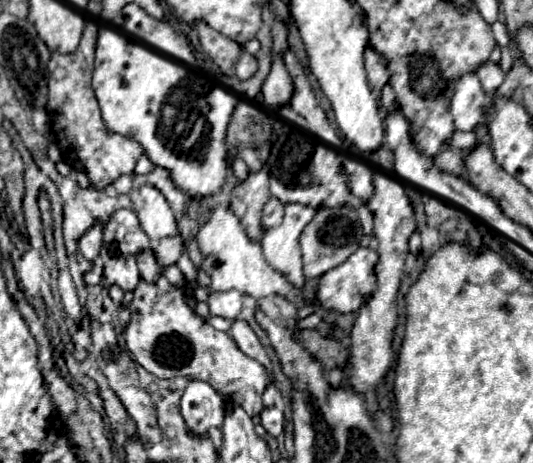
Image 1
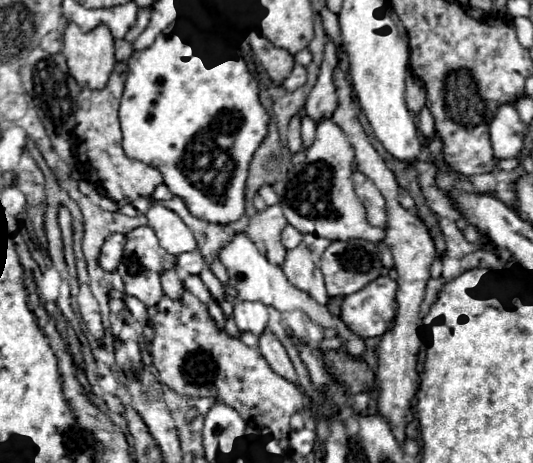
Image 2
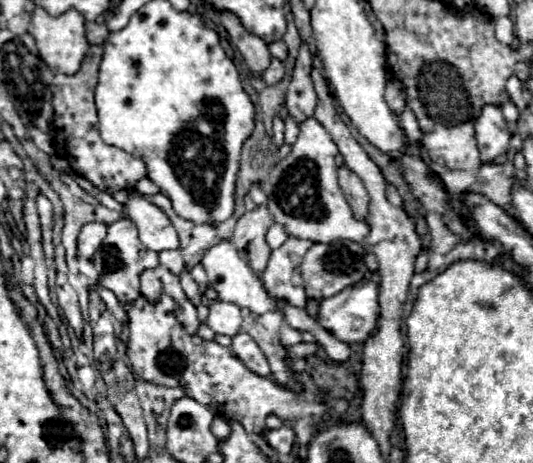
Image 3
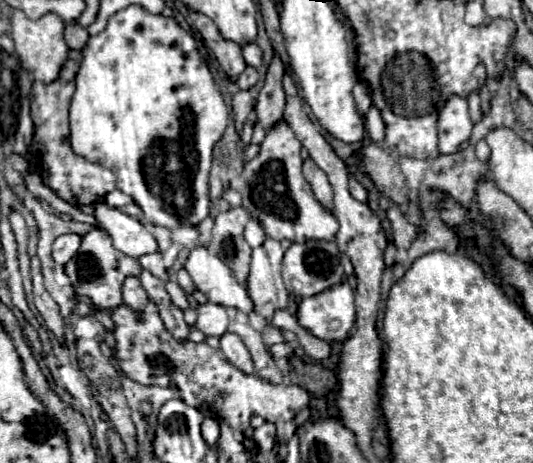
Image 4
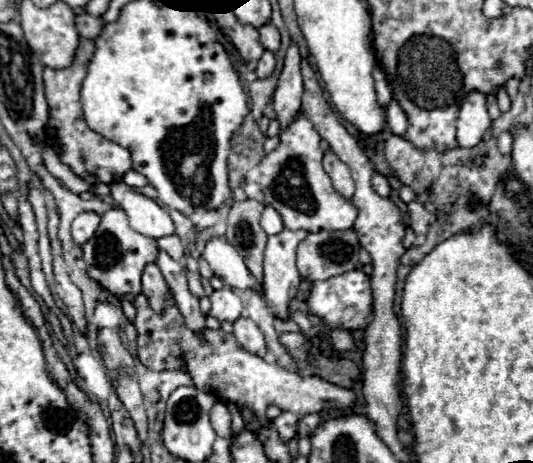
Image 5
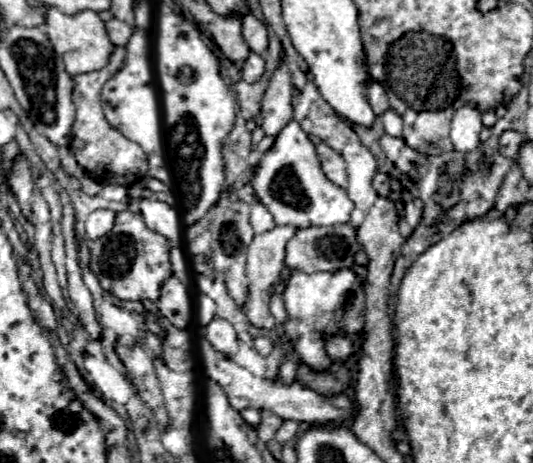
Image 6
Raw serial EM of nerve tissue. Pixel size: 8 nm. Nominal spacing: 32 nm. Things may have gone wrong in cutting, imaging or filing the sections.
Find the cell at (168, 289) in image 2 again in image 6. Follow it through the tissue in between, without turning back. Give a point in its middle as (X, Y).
(176, 304)

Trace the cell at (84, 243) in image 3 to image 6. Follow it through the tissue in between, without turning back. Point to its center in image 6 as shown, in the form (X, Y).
(100, 223)

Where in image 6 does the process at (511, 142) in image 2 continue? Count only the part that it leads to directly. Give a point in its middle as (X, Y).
(466, 125)

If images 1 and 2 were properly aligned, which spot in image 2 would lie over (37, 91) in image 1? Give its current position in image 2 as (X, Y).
(62, 119)

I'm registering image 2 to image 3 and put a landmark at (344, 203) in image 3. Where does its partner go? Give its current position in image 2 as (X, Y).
(359, 207)

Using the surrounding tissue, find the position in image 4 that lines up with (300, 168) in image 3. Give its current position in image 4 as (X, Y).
(268, 165)

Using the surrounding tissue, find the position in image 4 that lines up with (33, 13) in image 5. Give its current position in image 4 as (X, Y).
(26, 25)

